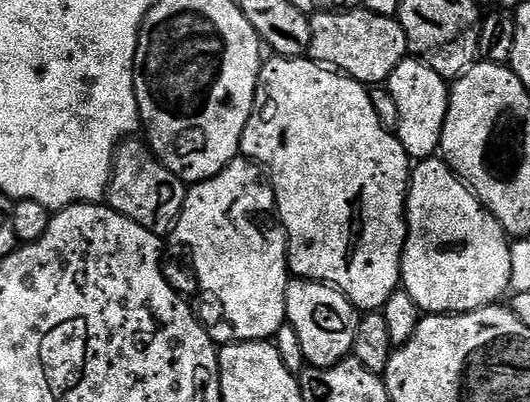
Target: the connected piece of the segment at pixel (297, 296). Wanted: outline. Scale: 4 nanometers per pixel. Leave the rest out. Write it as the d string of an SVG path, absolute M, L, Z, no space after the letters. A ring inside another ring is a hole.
M292 279L286 291L288 304L287 324L292 325L302 345L302 355L309 366L325 369L337 365L349 356L354 347L354 331L358 310L351 305L345 293L326 285L323 281Z

